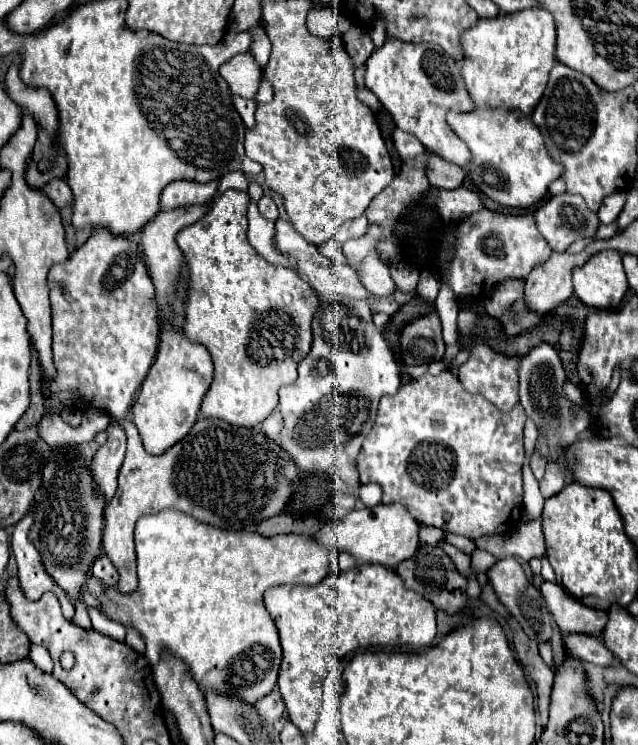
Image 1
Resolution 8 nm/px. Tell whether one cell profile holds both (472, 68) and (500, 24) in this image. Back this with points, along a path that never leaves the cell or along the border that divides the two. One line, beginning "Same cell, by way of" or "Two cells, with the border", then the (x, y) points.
Same cell, by way of (482, 53)

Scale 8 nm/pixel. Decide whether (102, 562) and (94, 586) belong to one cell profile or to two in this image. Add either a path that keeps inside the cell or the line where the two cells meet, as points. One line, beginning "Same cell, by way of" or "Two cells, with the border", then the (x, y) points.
Two cells, with the border (90, 572), (94, 573), (97, 579), (104, 581), (104, 584), (106, 586), (116, 588)

